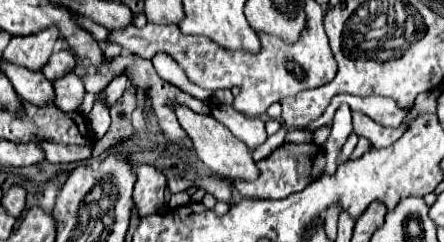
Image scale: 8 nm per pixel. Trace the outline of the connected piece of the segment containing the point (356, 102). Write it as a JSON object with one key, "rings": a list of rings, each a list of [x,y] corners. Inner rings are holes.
{"rings":[[[335,95],[325,109],[325,113],[319,117],[319,121],[313,123],[311,131],[315,131],[321,125],[329,125],[337,107],[341,103],[347,103],[351,111],[361,111],[369,115],[377,125],[383,127],[398,127],[410,109],[400,109],[391,97],[355,97],[355,95]]]}

